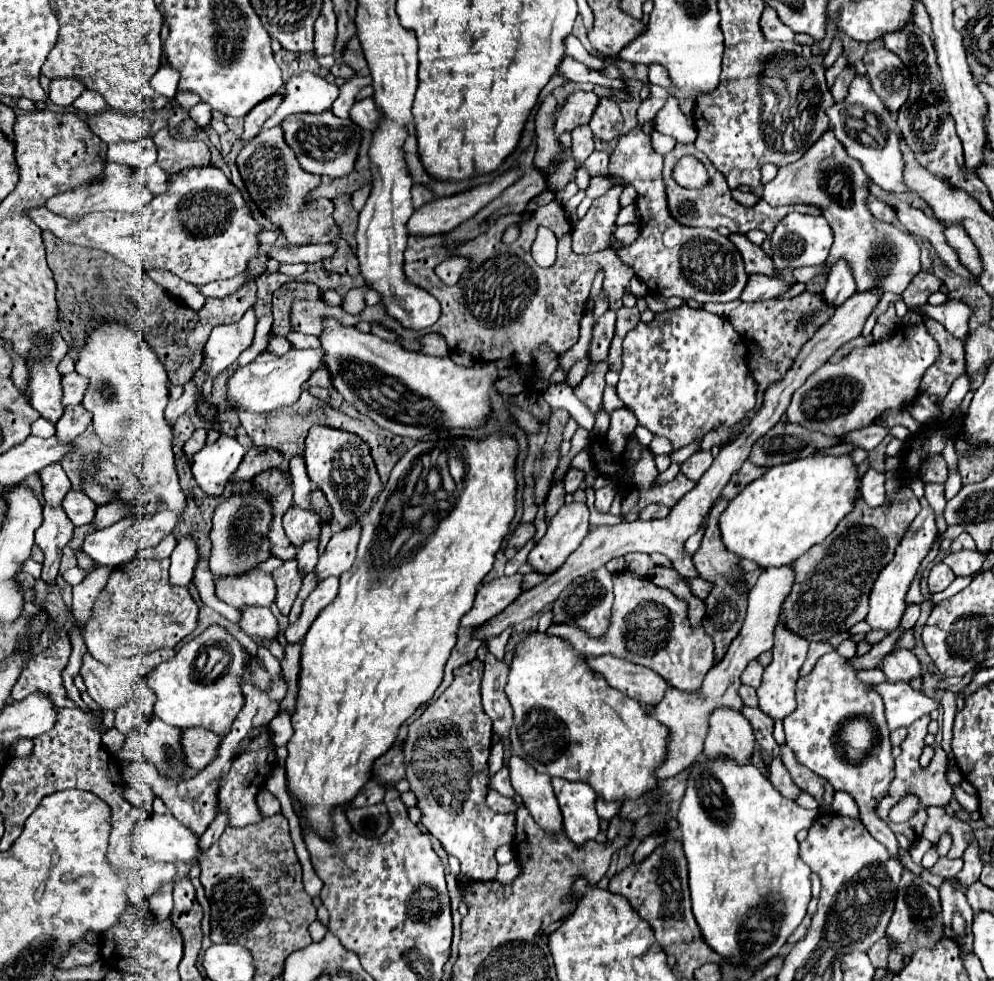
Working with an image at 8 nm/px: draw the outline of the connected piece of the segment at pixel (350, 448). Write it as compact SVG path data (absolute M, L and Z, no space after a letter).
M312 426L306 438L304 460L310 480L318 490L324 492L340 528L352 524L356 518L362 518L382 488L368 444L358 434L346 432L342 428Z

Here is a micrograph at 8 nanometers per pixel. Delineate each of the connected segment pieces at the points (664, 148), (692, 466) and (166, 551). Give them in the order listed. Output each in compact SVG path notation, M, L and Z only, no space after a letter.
M652 134L652 146L660 154L668 154L674 148L674 138L672 136L662 136L662 134Z
M696 452L684 464L680 464L680 472L684 476L688 476L690 480L698 482L702 478L702 474L712 466L712 460L714 458L710 452Z
M174 536L172 538L164 538L164 542L160 542L160 546L152 548L152 550L142 550L140 554L136 554L136 558L168 558L172 554L176 546Z

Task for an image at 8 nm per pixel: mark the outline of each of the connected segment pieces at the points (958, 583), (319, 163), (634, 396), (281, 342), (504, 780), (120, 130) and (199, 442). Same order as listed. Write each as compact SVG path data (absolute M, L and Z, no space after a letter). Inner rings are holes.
M956 578L946 590L942 590L942 592L938 592L938 594L934 594L930 600L932 600L932 604L938 604L938 602L942 602L942 600L946 600L946 598L950 598L950 596L954 596L956 592L960 592L960 590L964 590L968 584L972 582L972 578Z
M332 110L320 114L292 114L282 122L282 130L288 146L296 152L296 158L306 172L336 178L354 170L362 142L362 128L350 118L338 118Z
M680 306L654 316L652 322L638 322L624 338L622 370L616 386L618 398L626 408L634 412L638 424L648 428L658 438L668 438L672 448L678 450L692 442L700 442L712 430L734 432L756 404L756 380L748 368L748 346L746 340L732 328L728 318L706 312L704 308L694 310Z
M280 336L272 338L270 344L268 344L268 352L274 352L276 356L282 356L282 354L286 354L290 350L292 350L292 344L286 338L280 338Z
M504 766L496 776L490 778L490 786L492 786L494 790L498 790L502 796L508 796L508 798L514 798L514 796L516 796L516 790L512 788L510 772L508 772L506 766Z
M106 112L88 122L92 132L106 144L134 142L144 136L152 136L150 122L142 116L128 116L122 112Z
M198 428L198 430L194 430L192 438L184 444L184 452L186 452L188 460L190 460L192 454L194 454L196 450L200 450L204 444L206 444L206 428Z

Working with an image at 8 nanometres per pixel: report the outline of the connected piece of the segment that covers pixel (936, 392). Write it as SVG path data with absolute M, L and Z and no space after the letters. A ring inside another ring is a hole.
M922 316L924 326L928 328L930 336L940 344L940 356L934 366L930 366L920 382L920 392L930 394L938 398L938 404L946 398L952 382L964 374L966 370L966 358L964 358L964 346L960 338L954 338L940 322Z

